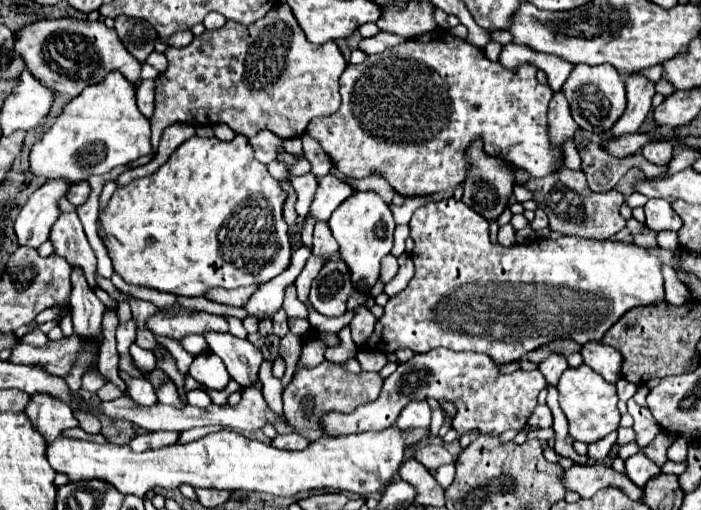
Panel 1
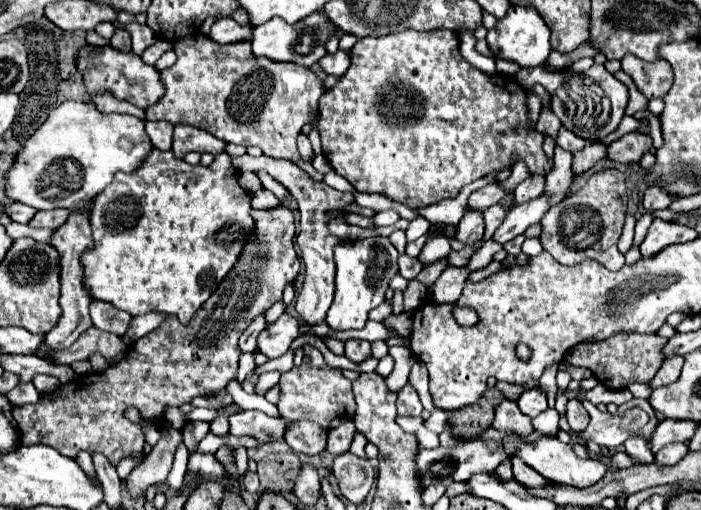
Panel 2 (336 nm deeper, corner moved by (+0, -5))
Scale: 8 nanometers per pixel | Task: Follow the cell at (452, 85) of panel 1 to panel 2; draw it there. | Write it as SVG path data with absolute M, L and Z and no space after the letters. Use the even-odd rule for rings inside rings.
M405 30L399 34L389 34L381 38L359 38L357 44L349 52L351 56L351 66L345 72L339 82L327 90L319 98L319 134L321 134L321 146L323 146L323 156L329 160L333 170L341 174L345 180L351 182L351 186L357 192L367 192L367 194L383 194L395 202L401 202L413 210L419 210L423 206L435 204L445 198L455 198L459 190L465 184L471 184L473 180L493 172L493 170L505 170L511 168L513 162L525 160L527 168L531 174L549 174L553 168L553 162L545 156L543 152L543 134L527 130L527 106L525 106L525 90L515 82L513 76L505 74L483 74L475 66L471 66L461 54L459 54L459 38L451 30L429 30L429 32L419 32L419 30Z

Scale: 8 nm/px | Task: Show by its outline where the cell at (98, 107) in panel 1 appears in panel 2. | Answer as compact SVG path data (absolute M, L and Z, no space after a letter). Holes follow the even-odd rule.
M65 102L49 112L47 120L17 152L15 164L5 174L5 194L13 202L21 202L43 212L55 208L83 208L95 194L103 192L103 188L113 182L115 172L133 172L151 150L153 144L145 132L143 120L123 114L101 114L91 102Z

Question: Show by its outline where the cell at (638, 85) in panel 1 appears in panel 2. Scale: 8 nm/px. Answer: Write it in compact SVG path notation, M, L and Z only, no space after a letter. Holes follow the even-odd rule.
M545 194L539 196L539 198L535 198L535 200L529 200L527 204L513 206L507 212L503 224L495 230L493 240L499 242L499 244L505 244L505 242L513 240L515 236L523 234L529 226L537 224L547 210L549 210L549 202L547 202L547 196Z

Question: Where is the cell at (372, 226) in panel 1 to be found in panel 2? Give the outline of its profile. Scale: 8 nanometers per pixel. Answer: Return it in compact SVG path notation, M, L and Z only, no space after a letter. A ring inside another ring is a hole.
M365 238L357 240L355 244L339 244L335 248L335 264L337 264L337 278L335 278L335 298L331 308L327 310L327 326L331 330L359 330L367 322L369 310L377 308L385 302L385 292L389 288L391 278L399 272L397 268L397 248L389 242L389 238Z

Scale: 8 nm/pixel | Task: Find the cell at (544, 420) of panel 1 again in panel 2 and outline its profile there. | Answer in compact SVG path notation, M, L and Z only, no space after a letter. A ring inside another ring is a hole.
M503 400L499 406L495 406L493 428L499 428L503 432L519 432L519 436L527 436L533 432L531 418L521 414L517 404L509 400Z

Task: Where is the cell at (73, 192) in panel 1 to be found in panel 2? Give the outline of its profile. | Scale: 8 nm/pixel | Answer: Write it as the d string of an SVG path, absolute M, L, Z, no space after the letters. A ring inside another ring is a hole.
M51 210L51 212L37 212L31 220L29 220L29 226L31 228L59 228L65 224L69 212L67 210Z

